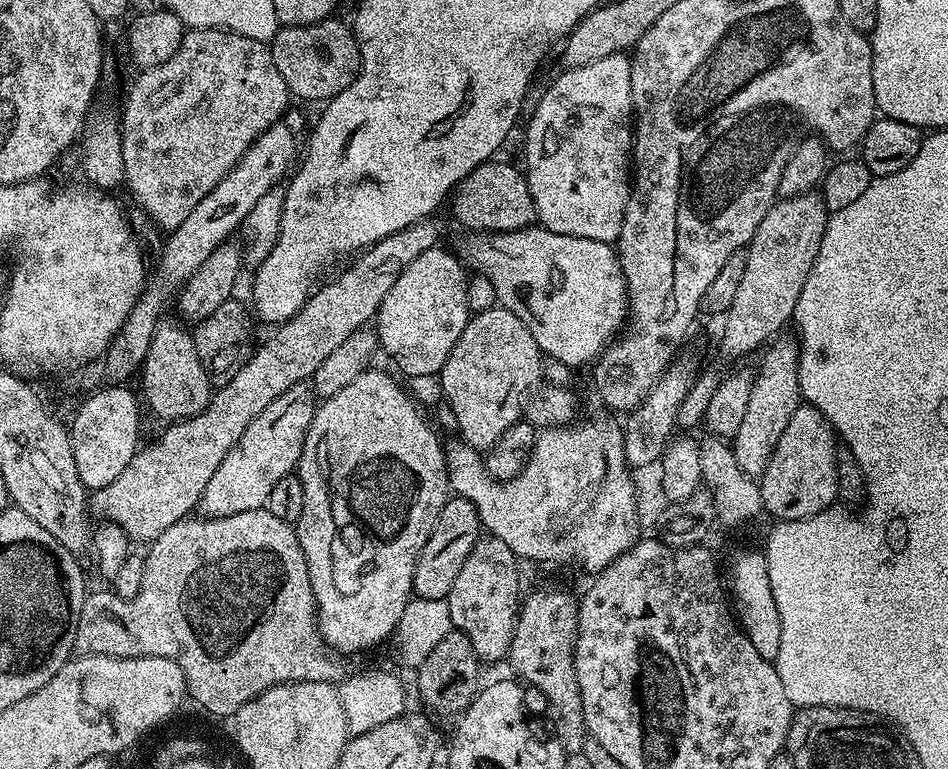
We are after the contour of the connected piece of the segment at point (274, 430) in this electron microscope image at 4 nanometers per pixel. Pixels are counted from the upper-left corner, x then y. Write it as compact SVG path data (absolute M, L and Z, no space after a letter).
M307 383L296 384L274 398L274 402L270 402L270 406L255 416L250 426L246 426L242 438L238 438L226 458L222 458L222 466L218 466L210 482L206 482L198 505L199 511L204 511L201 513L205 517L229 516L265 507L270 490L274 490L278 478L286 478L297 471L316 405L314 393Z

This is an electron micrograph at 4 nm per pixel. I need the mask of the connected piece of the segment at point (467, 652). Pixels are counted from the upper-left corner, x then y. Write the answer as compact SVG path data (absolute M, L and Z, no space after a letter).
M455 630L448 632L446 638L442 638L442 642L434 646L434 650L430 650L426 662L418 665L414 672L416 688L420 691L421 702L429 708L427 711L433 717L456 718L463 714L472 705L472 699L481 687L480 668L482 669L482 662L474 654L474 646L470 638L466 638L466 634Z

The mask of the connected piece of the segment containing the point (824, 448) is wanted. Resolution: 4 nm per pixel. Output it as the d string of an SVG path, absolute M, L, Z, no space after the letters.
M802 402L790 417L786 430L782 430L782 438L778 438L766 470L758 477L763 511L779 522L810 518L833 507L838 500L837 447L838 437L832 423L812 404Z

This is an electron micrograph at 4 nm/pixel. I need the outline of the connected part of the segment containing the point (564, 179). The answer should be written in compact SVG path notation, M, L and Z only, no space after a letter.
M617 54L606 58L598 58L598 62L590 62L590 66L569 68L561 71L561 73L561 76L548 89L543 89L538 106L530 114L529 120L532 121L528 124L528 137L524 140L524 156L528 159L526 175L530 186L530 194L534 198L536 219L543 227L549 228L554 234L594 238L598 242L615 245L620 239L622 218L626 214L628 193L630 191L630 169L634 164L634 109L632 106L632 87L630 86L632 62L627 55Z

